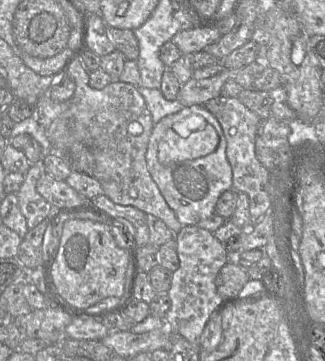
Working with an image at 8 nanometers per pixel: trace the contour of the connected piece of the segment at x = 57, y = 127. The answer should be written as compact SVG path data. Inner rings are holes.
M81 56L75 58L67 70L76 89L74 96L67 101L68 109L46 128L52 153L65 158L67 148L81 142L94 157L93 177L100 182L104 194L111 201L154 215L177 234L183 225L166 203L147 167L146 152L154 123L138 88L129 83L112 81L103 89L94 89L89 84L90 72L84 67Z

